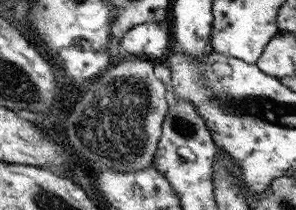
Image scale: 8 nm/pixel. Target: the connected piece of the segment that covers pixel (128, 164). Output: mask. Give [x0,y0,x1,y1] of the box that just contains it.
[64,54,170,173]

